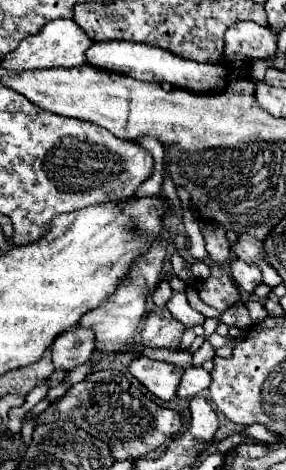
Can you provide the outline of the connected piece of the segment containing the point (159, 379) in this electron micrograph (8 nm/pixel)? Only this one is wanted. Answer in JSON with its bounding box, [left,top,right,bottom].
[130,356,182,402]

